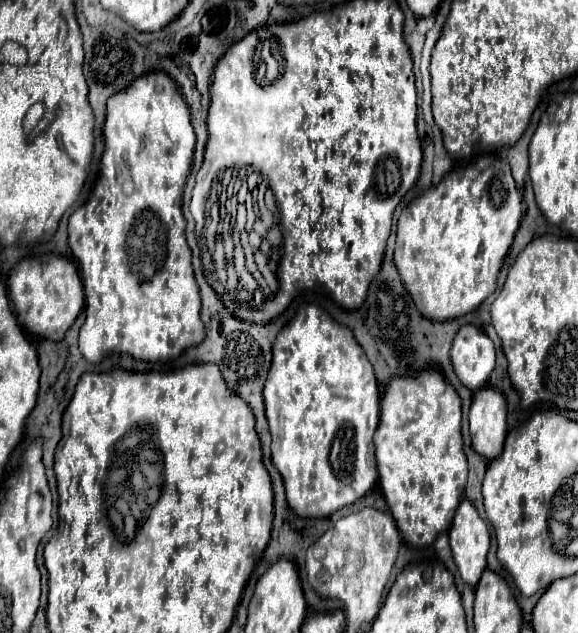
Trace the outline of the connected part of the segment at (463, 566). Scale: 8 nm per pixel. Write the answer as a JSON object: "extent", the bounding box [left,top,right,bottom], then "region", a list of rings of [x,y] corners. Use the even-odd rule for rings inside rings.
{"extent":[451,499,491,587],"region":[[[463,499],[455,513],[451,525],[451,549],[461,579],[475,587],[481,573],[485,571],[485,559],[491,545],[491,535],[487,523],[479,517],[471,501]]]}

